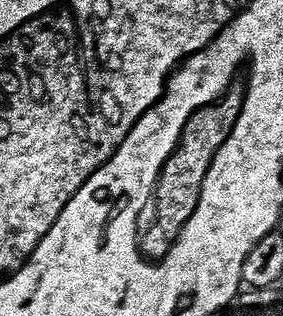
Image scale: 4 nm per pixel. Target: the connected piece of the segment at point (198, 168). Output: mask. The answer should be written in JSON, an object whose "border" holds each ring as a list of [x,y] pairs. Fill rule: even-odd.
{"border":[[[236,78],[218,99],[197,108],[182,127],[177,147],[161,168],[161,174],[154,183],[148,201],[144,202],[144,207],[137,216],[138,251],[145,259],[162,259],[170,245],[177,240],[188,218],[195,212],[208,166],[216,150],[224,144],[235,128],[236,118],[243,108],[244,96],[245,83]]]}

